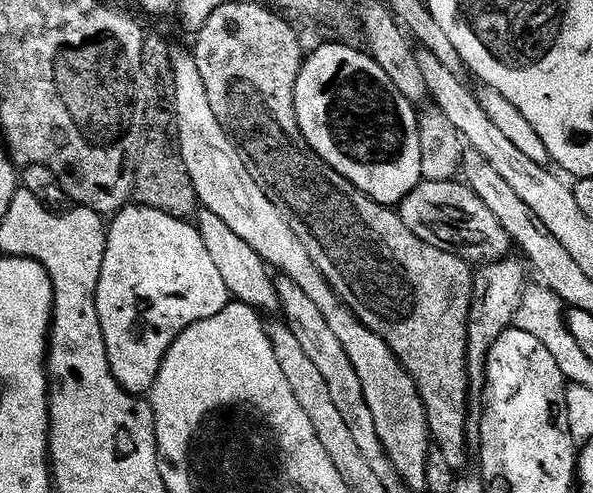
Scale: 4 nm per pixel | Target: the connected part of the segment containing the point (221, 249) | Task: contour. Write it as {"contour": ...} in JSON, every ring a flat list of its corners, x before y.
{"contour":[[201,208,194,224,202,235,202,243,206,243,206,252,212,256,214,264,222,274,229,294,243,305,248,305,257,311,279,310,280,299,273,274,268,274,269,266,258,255,258,251,254,251,254,247,250,247,250,243,246,243,246,239,242,239,234,231,230,231,230,227,226,227,225,221,218,219,218,215,214,215,214,211]]}

